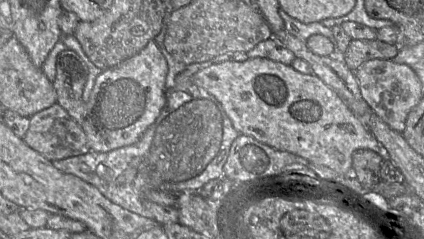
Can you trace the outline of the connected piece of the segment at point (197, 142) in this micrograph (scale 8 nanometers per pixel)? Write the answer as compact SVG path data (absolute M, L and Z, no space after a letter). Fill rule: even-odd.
M164 21L160 33L154 38L168 64L165 83L166 104L156 121L134 144L108 152L90 149L82 155L52 161L58 170L75 175L95 186L113 203L152 219L153 214L142 203L143 198L146 198L146 191L152 189L165 192L199 191L208 181L225 177L224 164L230 147L240 135L220 102L208 91L195 85L192 77L214 63L252 59L245 52L234 52L199 63L182 63L164 47L166 30L167 24ZM101 163L113 171L113 176L109 180L98 176L96 172L97 166Z

